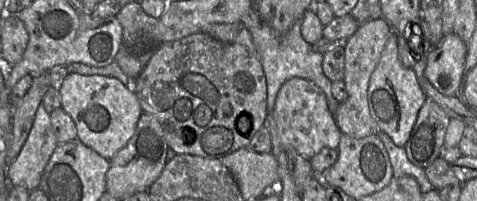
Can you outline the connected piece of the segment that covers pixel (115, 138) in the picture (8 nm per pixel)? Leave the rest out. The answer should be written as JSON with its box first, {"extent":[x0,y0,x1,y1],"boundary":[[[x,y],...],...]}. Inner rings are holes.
{"extent":[59,72,143,160],"boundary":[[[70,72],[62,80],[59,92],[61,107],[74,120],[79,140],[108,160],[131,139],[143,112],[134,92],[114,77]]]}

